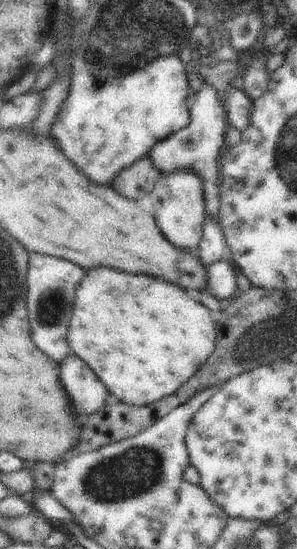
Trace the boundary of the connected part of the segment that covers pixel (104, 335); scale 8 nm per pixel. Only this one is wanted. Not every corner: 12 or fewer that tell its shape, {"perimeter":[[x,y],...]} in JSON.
{"perimeter":[[92,269],[73,353],[120,402],[176,395],[219,316],[164,279]]}

